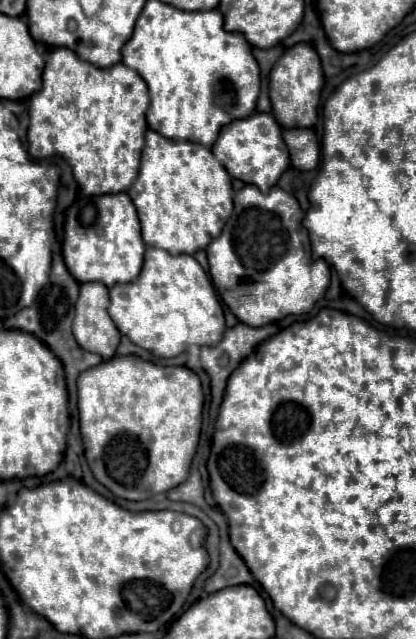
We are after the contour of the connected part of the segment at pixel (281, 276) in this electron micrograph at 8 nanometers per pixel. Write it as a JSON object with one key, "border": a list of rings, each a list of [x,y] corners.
{"border":[[[245,185],[235,195],[235,205],[223,233],[207,247],[209,273],[225,305],[249,327],[263,327],[287,315],[309,313],[325,295],[331,271],[323,259],[313,259],[311,255],[297,199],[281,187],[263,193],[255,185]]]}

